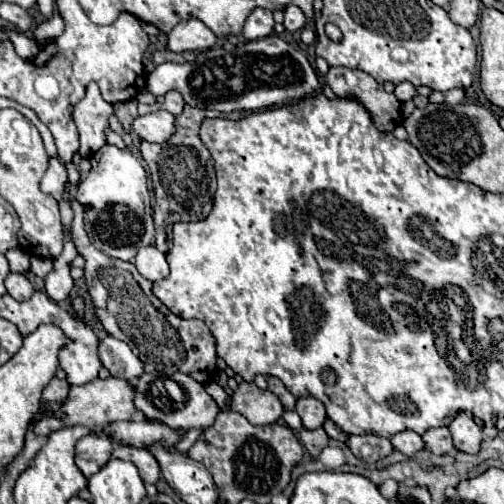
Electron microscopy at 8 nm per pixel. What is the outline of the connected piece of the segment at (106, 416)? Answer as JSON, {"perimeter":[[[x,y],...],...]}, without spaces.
{"perimeter":[[[115,377],[95,379],[85,385],[71,387],[65,405],[61,405],[61,417],[55,417],[49,413],[49,409],[45,409],[43,417],[39,421],[33,421],[33,433],[47,437],[49,433],[53,433],[53,429],[65,429],[73,425],[85,425],[89,431],[97,431],[101,429],[101,425],[107,425],[107,423],[129,421],[135,411],[137,409],[133,405],[133,387],[129,387],[127,381],[115,379]]]}

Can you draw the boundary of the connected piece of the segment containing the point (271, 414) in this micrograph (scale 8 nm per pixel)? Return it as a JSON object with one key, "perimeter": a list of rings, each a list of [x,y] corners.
{"perimeter":[[[241,381],[237,391],[233,393],[231,409],[247,417],[253,425],[275,423],[285,411],[281,401],[271,391],[263,391],[255,383],[247,381]]]}

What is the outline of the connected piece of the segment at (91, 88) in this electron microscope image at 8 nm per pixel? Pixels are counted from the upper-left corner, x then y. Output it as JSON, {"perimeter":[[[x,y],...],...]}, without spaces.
{"perimeter":[[[89,83],[85,97],[73,107],[73,121],[81,135],[81,147],[79,147],[81,157],[93,155],[107,143],[105,129],[109,125],[107,119],[111,113],[113,105],[101,97],[97,83]]]}

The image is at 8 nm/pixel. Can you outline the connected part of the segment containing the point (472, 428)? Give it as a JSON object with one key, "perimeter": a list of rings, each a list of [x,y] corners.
{"perimeter":[[[459,413],[451,423],[449,423],[449,431],[453,435],[453,443],[459,451],[463,453],[479,453],[481,441],[483,441],[483,433],[477,427],[477,423],[467,415],[467,413]]]}

